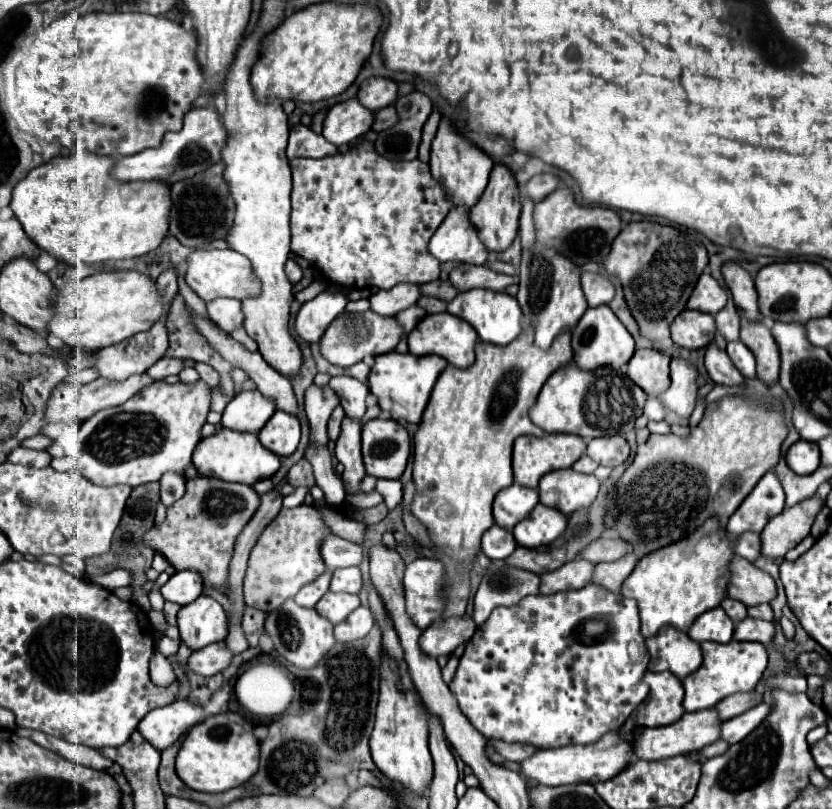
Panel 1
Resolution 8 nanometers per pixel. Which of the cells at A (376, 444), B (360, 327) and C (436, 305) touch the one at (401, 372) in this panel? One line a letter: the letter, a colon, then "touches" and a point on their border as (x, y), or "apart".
A: touches (395, 420)
B: touches (385, 352)
C: apart

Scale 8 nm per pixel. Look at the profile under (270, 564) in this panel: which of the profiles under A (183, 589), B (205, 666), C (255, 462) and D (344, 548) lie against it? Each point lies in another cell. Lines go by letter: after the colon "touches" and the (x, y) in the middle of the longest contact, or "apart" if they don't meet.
A: apart
B: apart
C: apart
D: touches (320, 552)

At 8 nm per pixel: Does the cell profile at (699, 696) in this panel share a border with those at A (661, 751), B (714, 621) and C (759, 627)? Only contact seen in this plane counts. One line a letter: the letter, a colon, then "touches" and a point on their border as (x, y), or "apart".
A: touches (699, 709)
B: touches (715, 641)
C: touches (749, 641)

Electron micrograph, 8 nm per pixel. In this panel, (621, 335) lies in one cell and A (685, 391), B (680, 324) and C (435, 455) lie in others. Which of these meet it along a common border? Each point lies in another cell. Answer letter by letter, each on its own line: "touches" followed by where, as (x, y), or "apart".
A: apart
B: apart
C: touches (571, 346)

